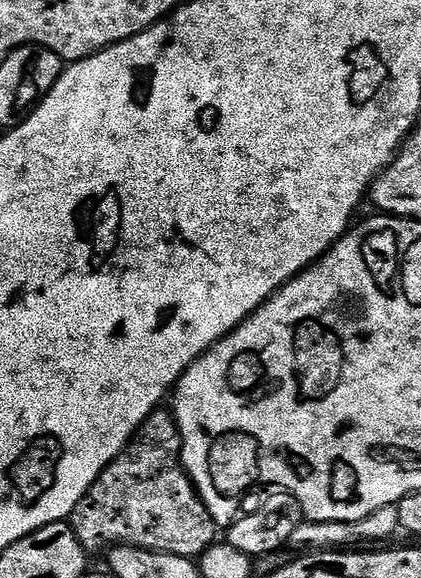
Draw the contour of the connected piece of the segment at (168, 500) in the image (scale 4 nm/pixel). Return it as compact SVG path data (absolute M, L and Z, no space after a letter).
M157 410L140 427L135 436L127 443L123 453L93 482L93 486L77 502L69 517L71 529L86 548L95 554L103 547L129 544L133 548L144 548L150 552L164 552L198 558L206 548L216 543L217 525L209 514L199 491L195 489L187 471L183 469L183 439L174 415L170 411Z

